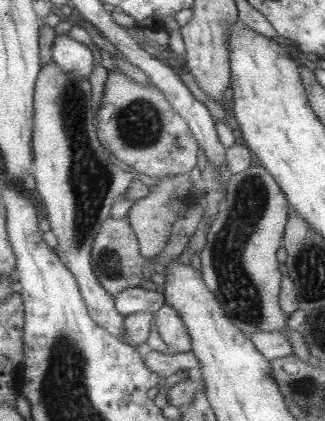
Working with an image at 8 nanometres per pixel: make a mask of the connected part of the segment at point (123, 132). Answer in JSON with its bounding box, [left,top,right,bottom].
[96,70,198,178]

